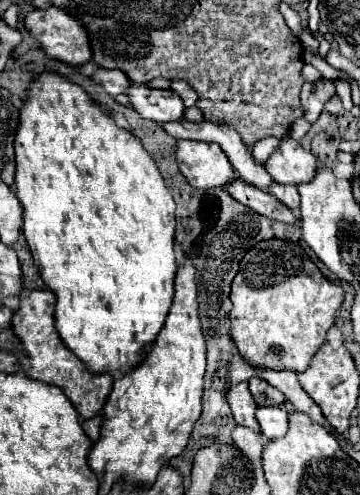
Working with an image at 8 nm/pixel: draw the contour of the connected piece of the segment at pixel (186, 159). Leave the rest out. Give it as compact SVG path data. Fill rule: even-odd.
M177 141L177 163L187 181L199 189L223 189L239 179L227 155L215 143Z

